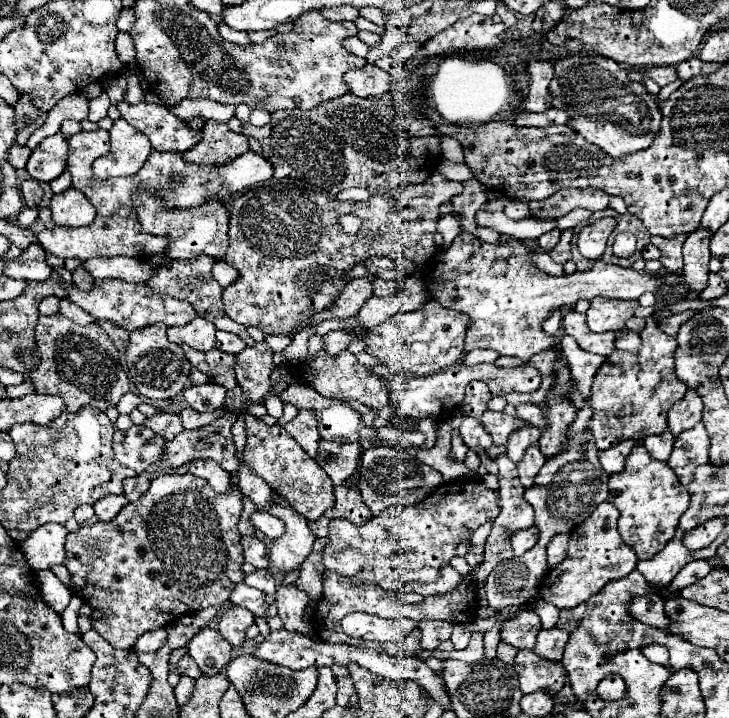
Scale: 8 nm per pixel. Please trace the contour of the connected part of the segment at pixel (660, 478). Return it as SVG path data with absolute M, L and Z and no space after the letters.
M636 444L626 458L624 470L610 476L608 502L612 502L620 512L618 532L626 544L634 548L636 556L646 560L658 554L672 540L678 528L678 518L690 504L690 494L666 462L652 458L642 444Z

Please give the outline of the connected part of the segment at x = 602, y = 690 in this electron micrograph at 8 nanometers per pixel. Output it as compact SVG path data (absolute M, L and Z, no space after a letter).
M610 674L610 676L606 676L600 684L598 684L598 696L602 698L602 700L620 700L620 698L624 698L626 696L626 684L624 684L624 680L620 678L620 676L616 676L616 674Z

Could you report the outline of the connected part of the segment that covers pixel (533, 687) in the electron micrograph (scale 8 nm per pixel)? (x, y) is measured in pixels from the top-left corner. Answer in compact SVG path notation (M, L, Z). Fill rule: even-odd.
M518 650L514 658L514 670L520 678L520 690L524 694L532 694L538 690L556 694L564 686L566 678L560 662L542 660L532 650Z

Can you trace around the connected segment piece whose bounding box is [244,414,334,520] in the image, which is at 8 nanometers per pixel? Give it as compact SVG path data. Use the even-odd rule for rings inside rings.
M248 414L246 416L246 448L244 448L244 462L256 472L260 474L270 488L282 496L300 516L304 516L306 520L318 520L326 510L330 510L334 506L334 488L332 488L332 480L328 478L328 474L296 444L296 440L292 436L288 436L288 432L274 424L268 426L262 420L258 420L256 416Z

